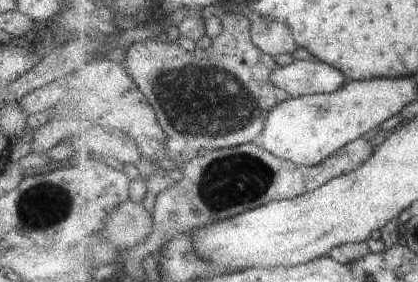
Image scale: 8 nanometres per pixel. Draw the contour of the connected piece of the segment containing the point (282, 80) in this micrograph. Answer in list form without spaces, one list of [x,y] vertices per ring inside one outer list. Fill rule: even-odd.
[[[294,60],[291,64],[278,66],[270,75],[270,83],[284,89],[292,98],[312,96],[315,94],[334,93],[344,86],[345,75],[336,66],[320,60]]]

